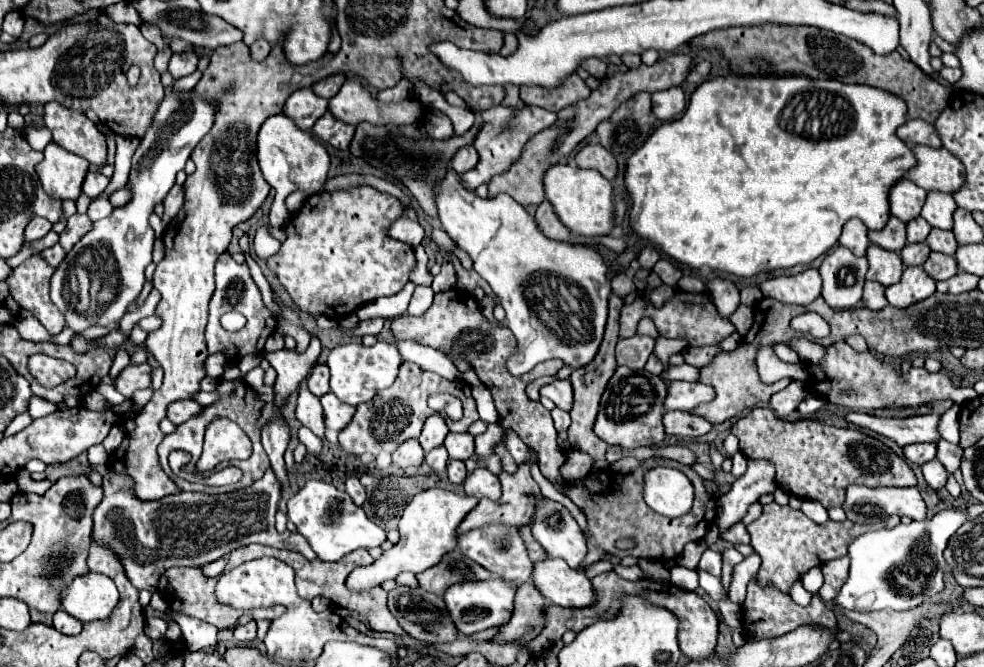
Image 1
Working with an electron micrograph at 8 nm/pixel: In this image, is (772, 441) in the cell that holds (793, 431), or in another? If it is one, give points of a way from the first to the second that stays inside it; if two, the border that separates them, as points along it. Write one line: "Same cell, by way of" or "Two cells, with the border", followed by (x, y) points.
Same cell, by way of (783, 435)

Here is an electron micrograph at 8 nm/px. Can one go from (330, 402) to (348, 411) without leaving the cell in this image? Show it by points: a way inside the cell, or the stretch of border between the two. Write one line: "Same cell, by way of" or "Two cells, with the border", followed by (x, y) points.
Same cell, by way of (336, 410)

